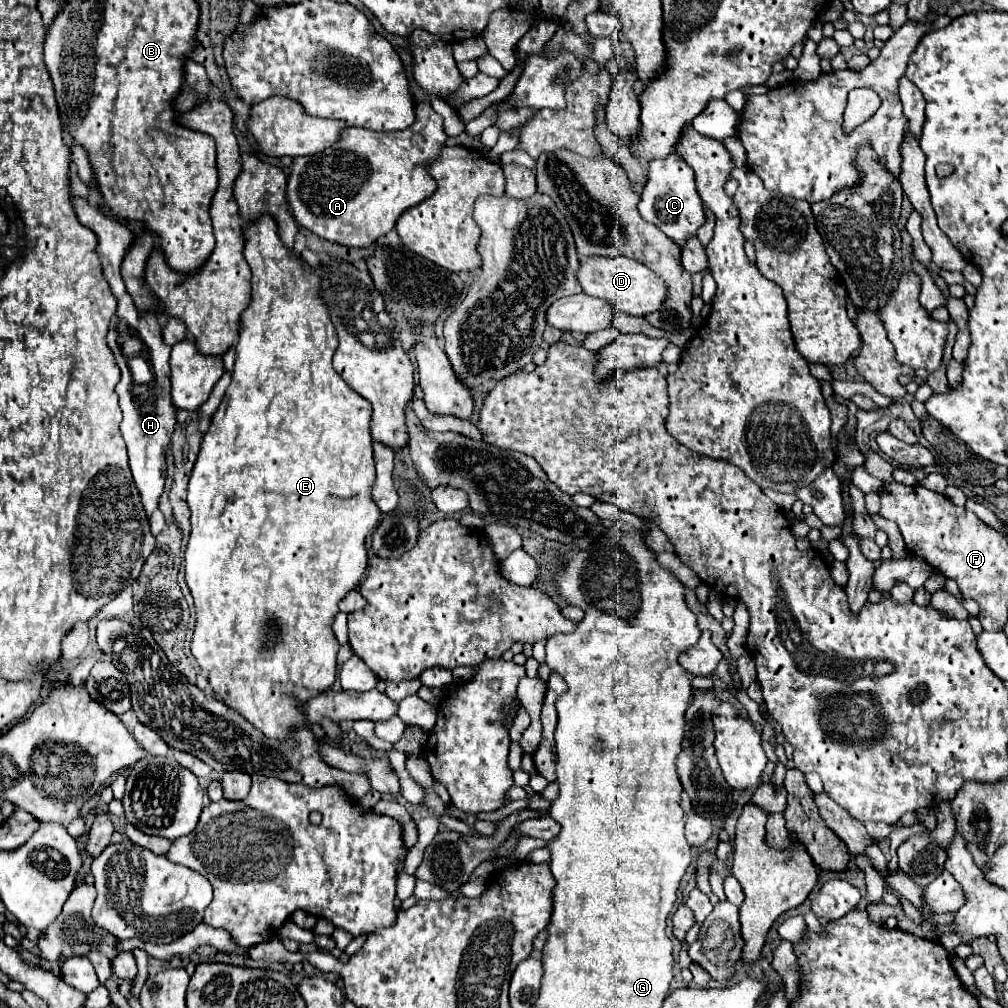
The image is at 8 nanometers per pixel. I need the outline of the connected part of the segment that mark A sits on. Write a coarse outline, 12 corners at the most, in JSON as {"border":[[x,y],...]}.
{"border":[[416,100],[402,132],[344,128],[292,162],[304,228],[370,246],[436,192],[448,134]]}

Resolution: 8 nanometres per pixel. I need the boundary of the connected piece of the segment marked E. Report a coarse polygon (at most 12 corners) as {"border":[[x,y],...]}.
{"border":[[260,218],[188,484],[192,656],[278,742],[380,522],[370,402]]}

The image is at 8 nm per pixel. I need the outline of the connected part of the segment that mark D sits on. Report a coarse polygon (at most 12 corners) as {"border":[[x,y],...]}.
{"border":[[588,256],[576,274],[584,294],[646,316],[666,284],[624,256]]}

